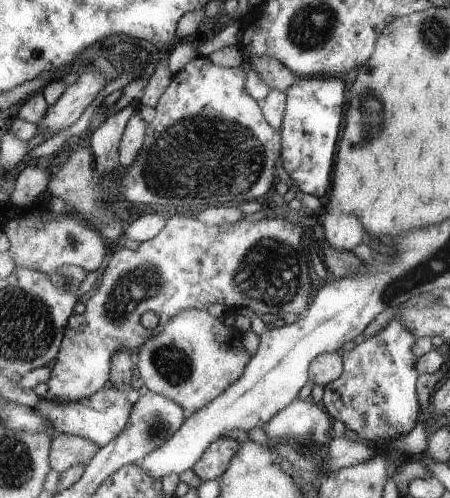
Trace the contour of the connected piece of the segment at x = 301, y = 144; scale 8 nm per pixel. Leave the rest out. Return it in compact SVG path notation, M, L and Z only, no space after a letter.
M342 76L301 77L286 93L288 101L280 130L283 138L280 164L299 190L325 201L334 180L347 86Z

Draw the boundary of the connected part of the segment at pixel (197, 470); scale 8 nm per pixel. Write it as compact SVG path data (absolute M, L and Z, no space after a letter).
M231 438L217 439L191 469L202 482L220 479L229 468L240 442Z

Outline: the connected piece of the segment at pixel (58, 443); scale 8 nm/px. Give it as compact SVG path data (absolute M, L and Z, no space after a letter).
M60 434L55 436L52 442L52 468L62 473L82 463L87 466L101 449L87 437Z

